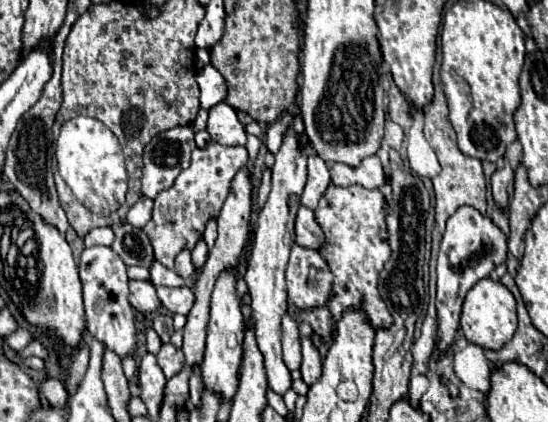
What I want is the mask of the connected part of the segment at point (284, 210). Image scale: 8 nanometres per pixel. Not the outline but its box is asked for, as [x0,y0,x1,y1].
[244,111,308,395]

